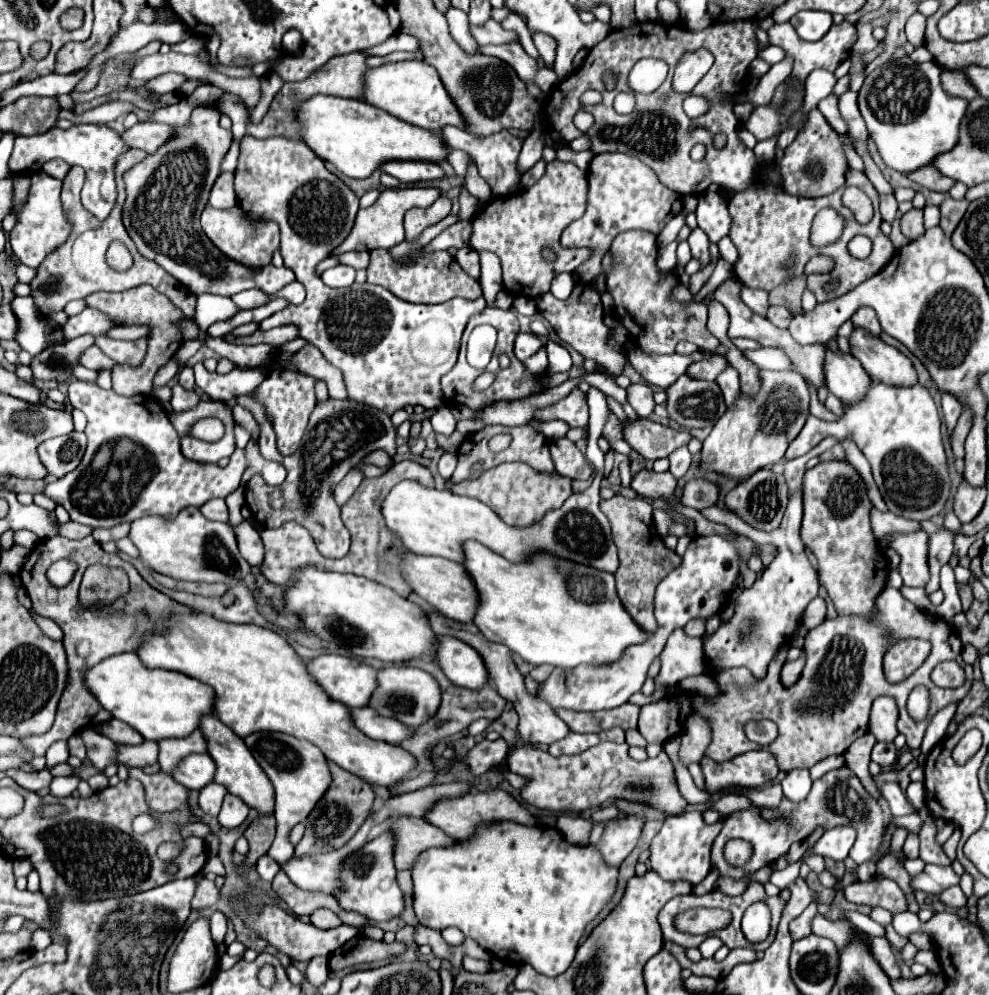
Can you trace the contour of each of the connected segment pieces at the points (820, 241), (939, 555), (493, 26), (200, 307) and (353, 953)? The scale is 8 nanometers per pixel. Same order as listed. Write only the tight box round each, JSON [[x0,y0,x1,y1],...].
[[810,208,846,246],[926,530,954,594],[470,22,520,46],[194,294,240,330],[330,934,408,972]]

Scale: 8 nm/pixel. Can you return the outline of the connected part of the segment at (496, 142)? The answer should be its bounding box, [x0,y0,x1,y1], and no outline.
[442,126,524,196]

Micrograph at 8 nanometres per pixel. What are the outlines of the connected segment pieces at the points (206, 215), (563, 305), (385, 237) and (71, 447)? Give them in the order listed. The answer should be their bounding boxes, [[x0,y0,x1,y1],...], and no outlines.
[[202,206,280,270],[536,282,624,374],[340,188,440,252],[38,430,86,478]]

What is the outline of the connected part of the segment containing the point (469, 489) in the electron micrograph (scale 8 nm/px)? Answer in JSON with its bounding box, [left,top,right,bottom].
[448,462,572,526]

